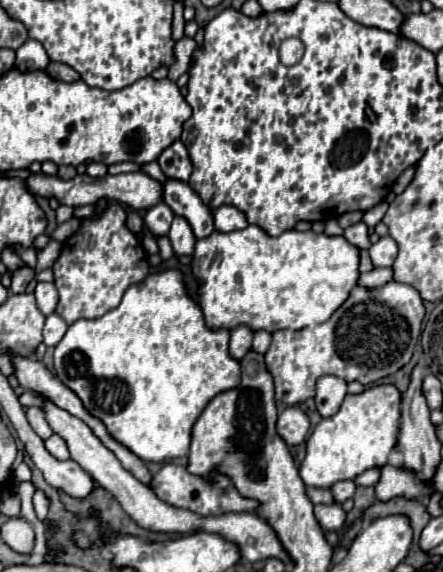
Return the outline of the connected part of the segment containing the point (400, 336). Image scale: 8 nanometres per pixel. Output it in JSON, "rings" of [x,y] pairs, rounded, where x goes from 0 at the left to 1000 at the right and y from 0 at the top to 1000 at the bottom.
{"rings":[[[876,491],[858,502],[826,505],[826,502],[799,502],[790,509],[790,519],[749,547],[749,554],[722,568],[686,572],[677,579],[637,575],[614,582],[614,600],[605,614],[596,617],[600,645],[619,663],[623,698],[646,708],[673,708],[691,698],[713,691],[713,666],[731,656],[758,656],[772,659],[781,670],[813,666],[817,673],[835,673],[844,666],[858,666],[898,645],[907,645],[944,600],[948,572],[957,558],[957,530],[948,523],[948,512],[935,502],[921,502],[912,495]]]}

